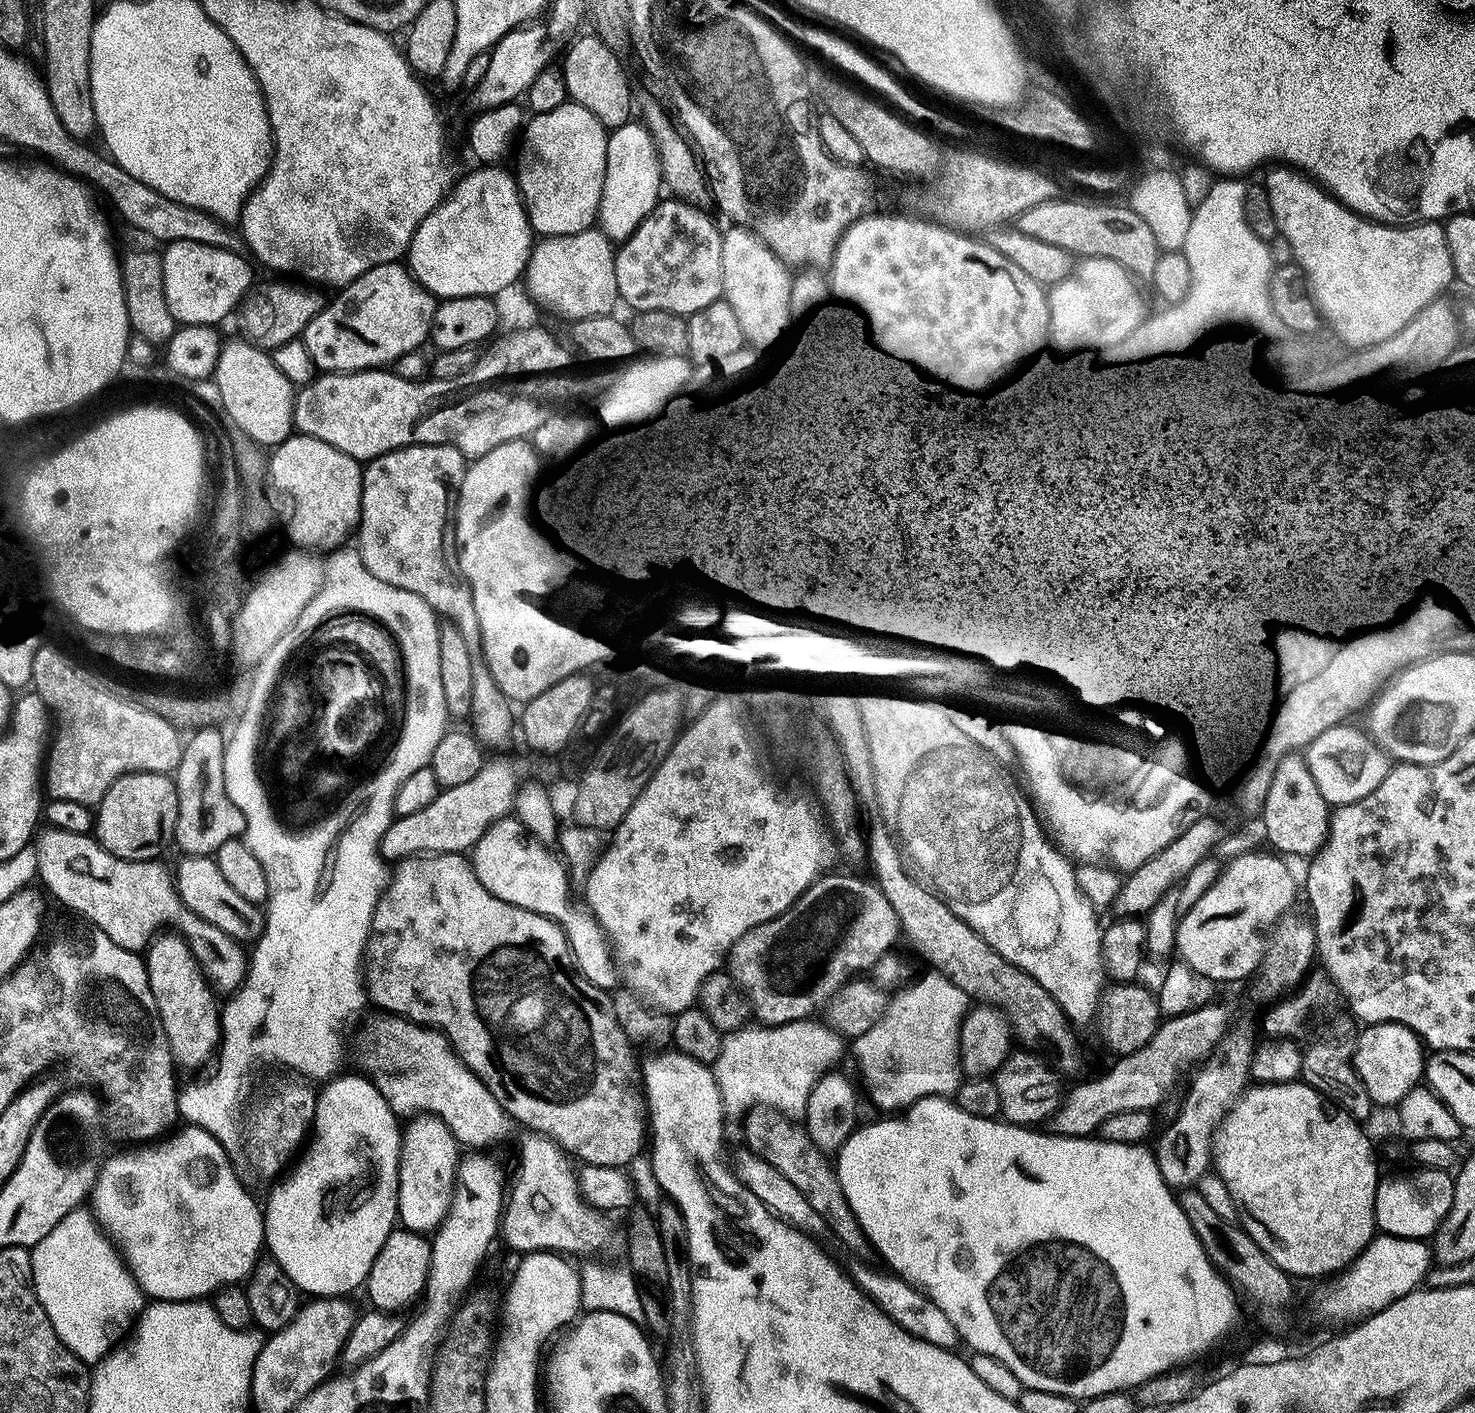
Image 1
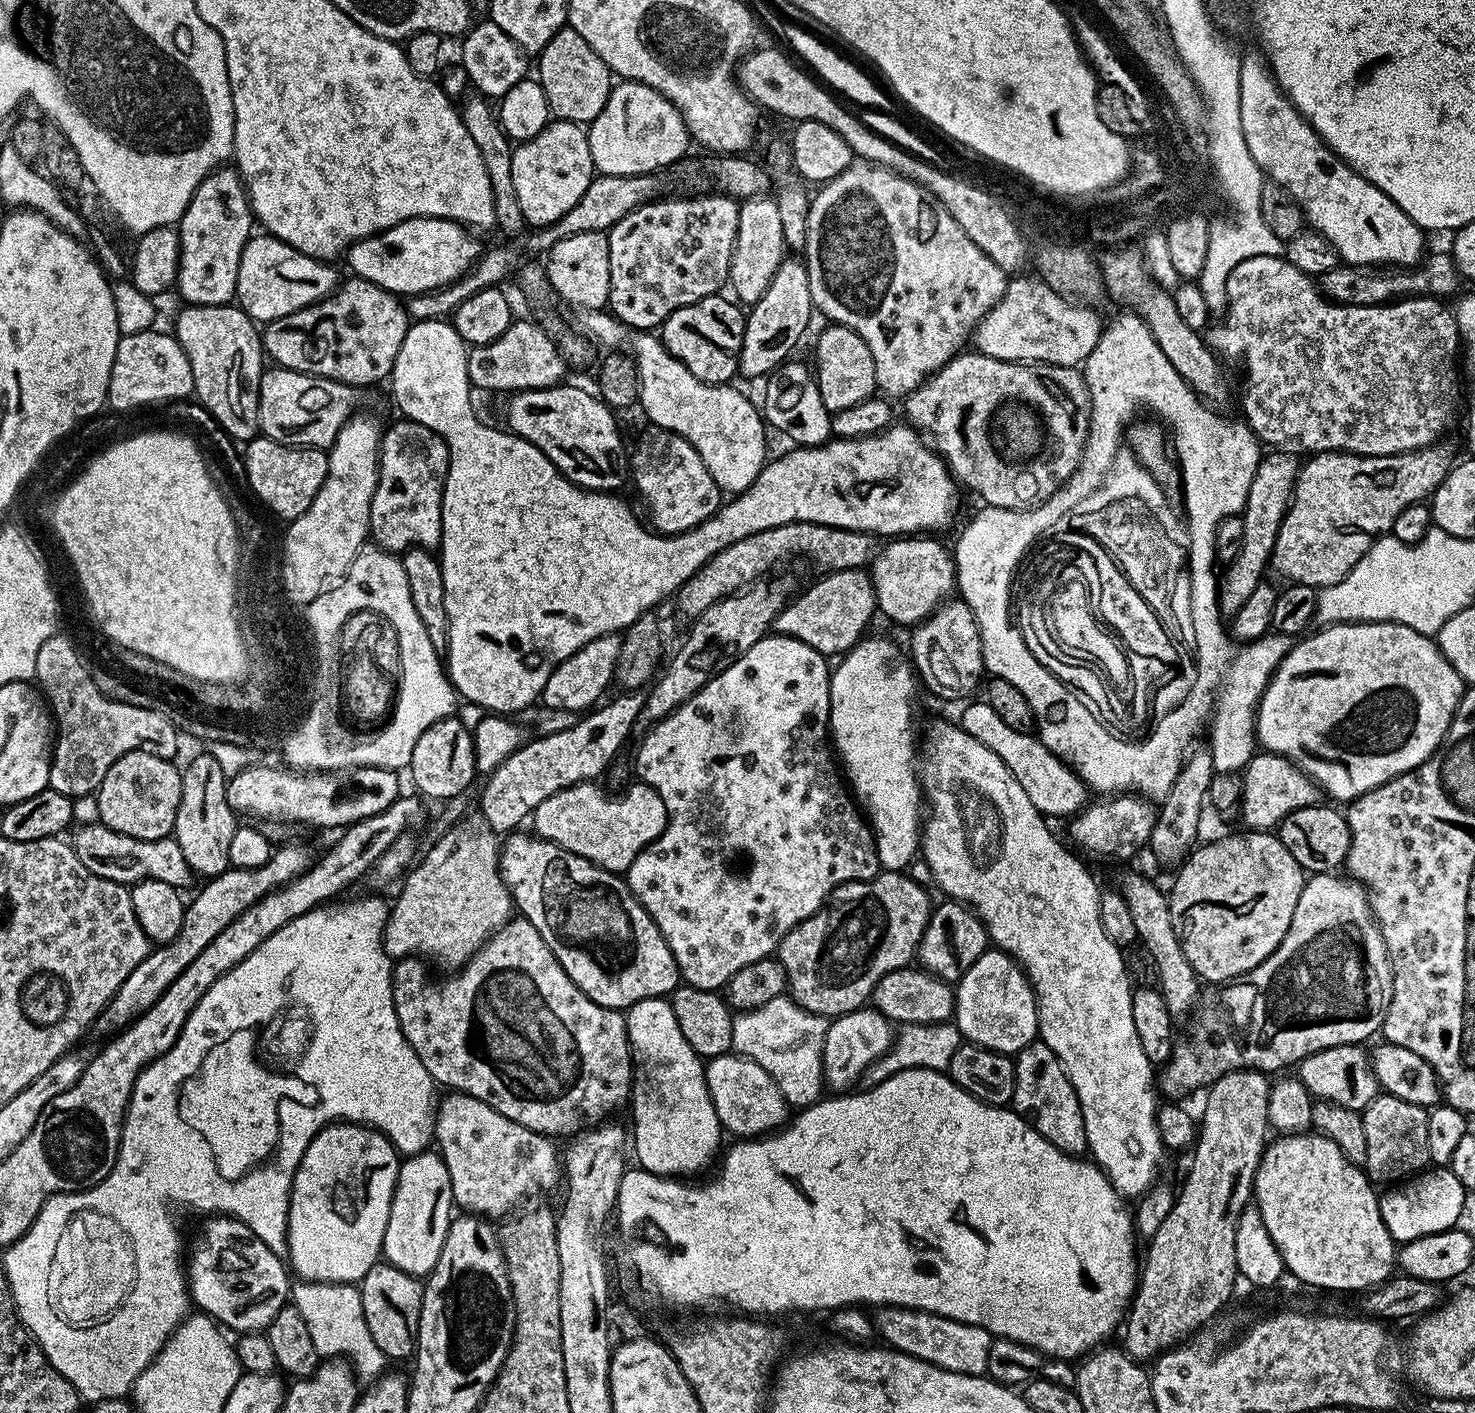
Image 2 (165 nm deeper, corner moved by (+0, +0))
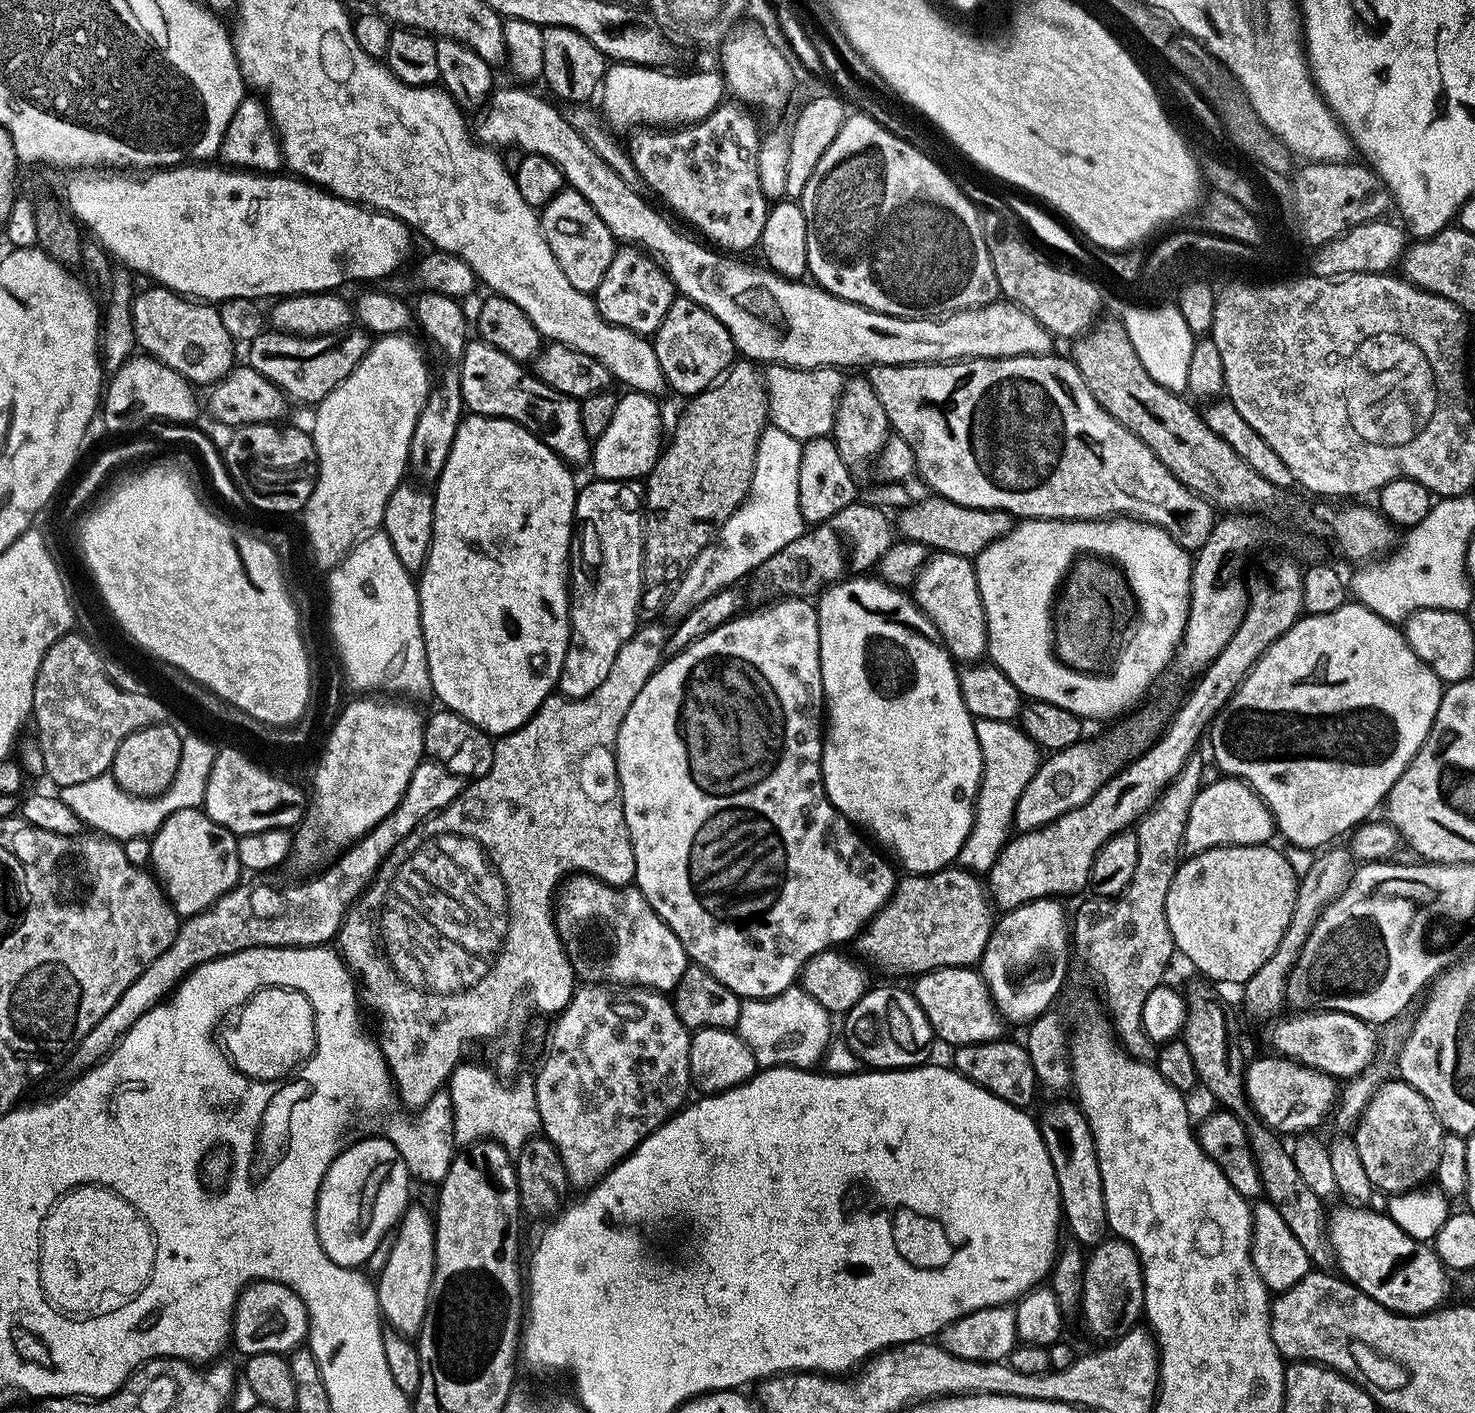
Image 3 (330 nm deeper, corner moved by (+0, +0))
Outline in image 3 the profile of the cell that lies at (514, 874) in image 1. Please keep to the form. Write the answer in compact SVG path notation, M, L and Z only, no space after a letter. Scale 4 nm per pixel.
M573 874L563 881L554 900L556 932L564 943L568 959L576 969L577 977L584 982L601 984L630 984L650 988L665 994L678 986L682 974L690 963L682 942L666 926L666 922L650 906L650 902L635 886L615 888L593 876Z

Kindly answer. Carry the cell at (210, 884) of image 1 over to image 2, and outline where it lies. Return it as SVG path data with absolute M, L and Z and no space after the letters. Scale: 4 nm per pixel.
M95 822L81 824L70 836L70 843L82 866L98 878L110 878L110 882L118 882L125 886L137 884L139 880L157 880L166 882L166 886L174 886L181 890L194 880L192 867L182 858L182 850L174 838L166 840L143 840L130 838L126 834L118 834L110 830L110 826Z

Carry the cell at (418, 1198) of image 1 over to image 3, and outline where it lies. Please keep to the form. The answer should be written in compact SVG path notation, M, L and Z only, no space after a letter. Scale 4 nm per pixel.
M409 1207L395 1229L396 1241L384 1260L380 1280L375 1281L376 1297L380 1303L381 1317L387 1327L401 1336L415 1337L426 1318L426 1306L430 1298L430 1286L436 1261L436 1226L431 1211Z

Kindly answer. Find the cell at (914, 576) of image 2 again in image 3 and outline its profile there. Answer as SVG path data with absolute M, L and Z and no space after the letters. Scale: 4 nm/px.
M936 552L929 558L914 583L916 605L928 615L940 639L952 653L953 661L980 662L988 651L988 623L978 590L975 563L967 556Z

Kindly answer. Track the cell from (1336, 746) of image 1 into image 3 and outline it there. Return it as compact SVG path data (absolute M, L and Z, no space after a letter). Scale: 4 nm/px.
M1219 778L1213 784L1205 783L1186 822L1183 851L1188 854L1205 852L1211 848L1229 848L1247 844L1267 844L1274 836L1272 811L1264 804L1249 784L1235 778Z

